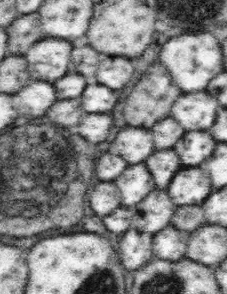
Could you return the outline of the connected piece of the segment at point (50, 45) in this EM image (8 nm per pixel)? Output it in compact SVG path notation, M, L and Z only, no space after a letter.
M64 39L38 41L26 53L30 77L36 81L54 83L56 79L60 79L68 71L70 51L72 51L72 45Z

